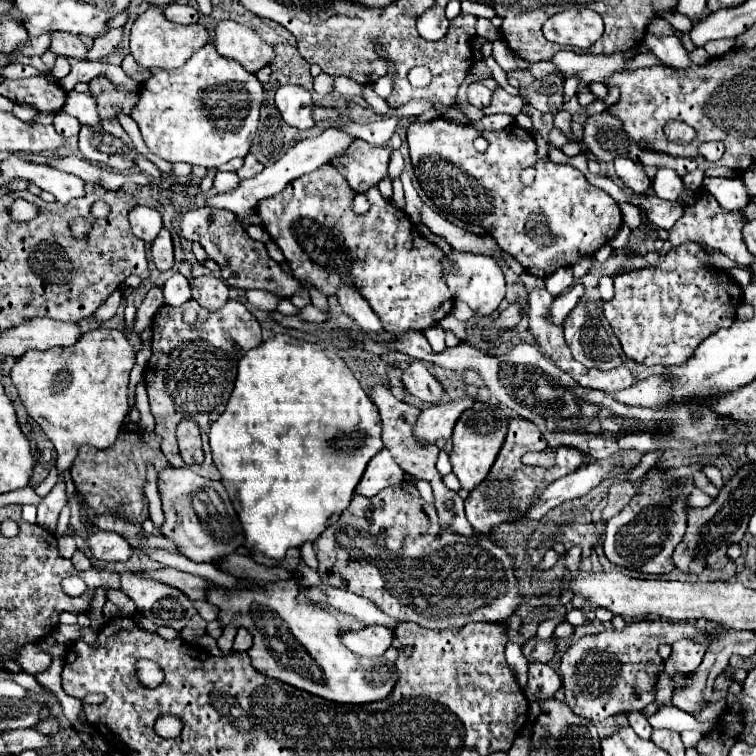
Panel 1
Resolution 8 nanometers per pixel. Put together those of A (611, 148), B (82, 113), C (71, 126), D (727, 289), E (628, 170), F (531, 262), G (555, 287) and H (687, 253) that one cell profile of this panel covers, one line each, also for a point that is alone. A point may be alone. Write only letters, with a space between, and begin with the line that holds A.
A
B
C
D H
E
F
G

